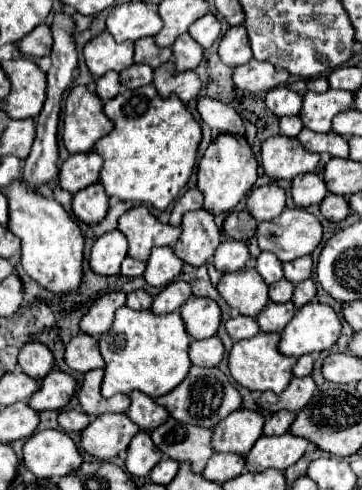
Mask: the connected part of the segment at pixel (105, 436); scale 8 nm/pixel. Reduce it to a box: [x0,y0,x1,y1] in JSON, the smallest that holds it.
[81,414,137,460]

